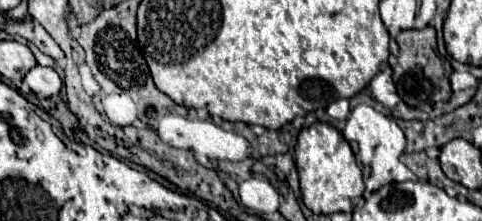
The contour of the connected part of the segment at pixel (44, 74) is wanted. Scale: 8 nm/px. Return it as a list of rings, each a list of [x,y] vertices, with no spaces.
[[[36,65],[36,67],[32,67],[32,69],[24,75],[24,79],[22,79],[22,83],[20,83],[20,91],[26,93],[26,87],[28,87],[32,93],[36,93],[38,97],[50,97],[50,95],[54,95],[54,93],[60,91],[62,79],[60,79],[60,75],[58,75],[52,67]]]

